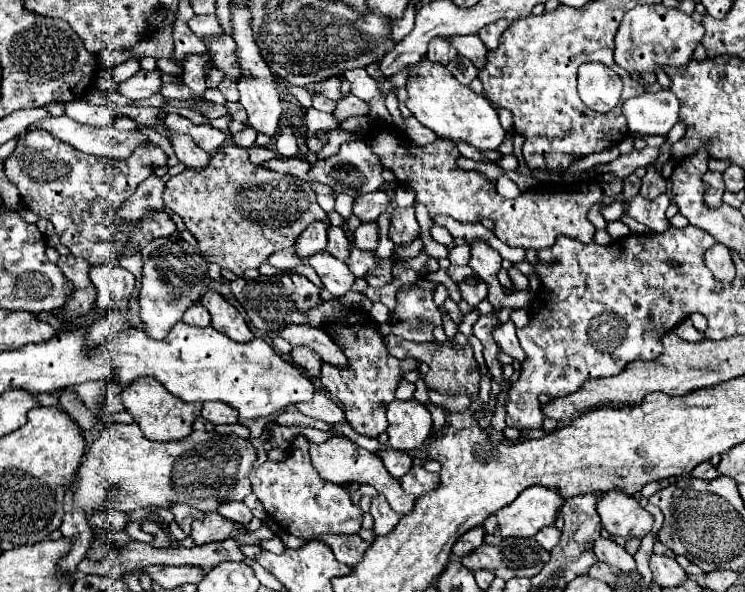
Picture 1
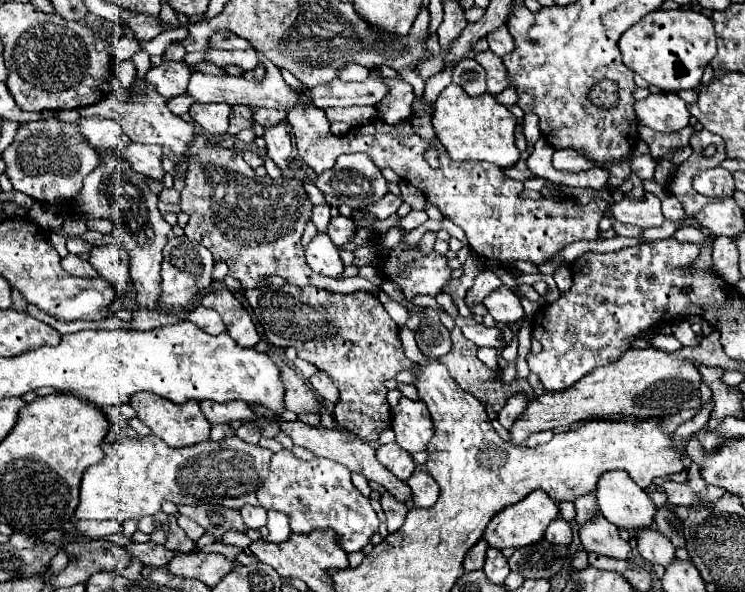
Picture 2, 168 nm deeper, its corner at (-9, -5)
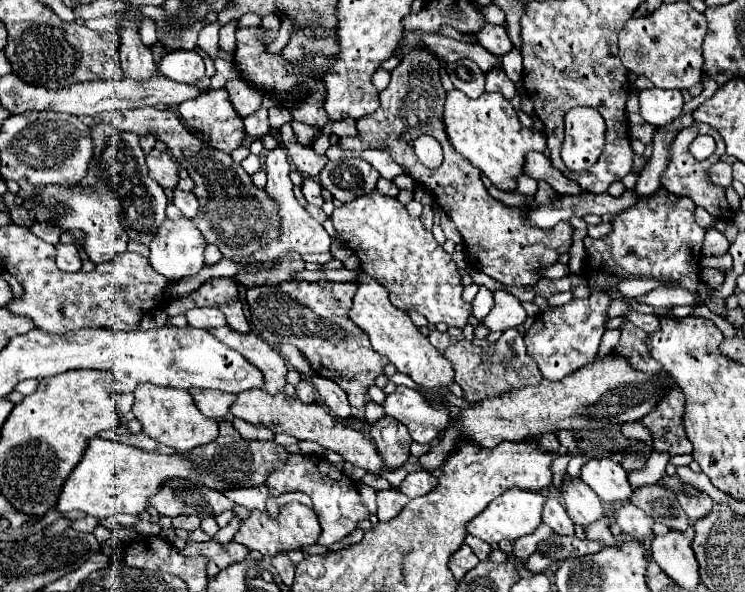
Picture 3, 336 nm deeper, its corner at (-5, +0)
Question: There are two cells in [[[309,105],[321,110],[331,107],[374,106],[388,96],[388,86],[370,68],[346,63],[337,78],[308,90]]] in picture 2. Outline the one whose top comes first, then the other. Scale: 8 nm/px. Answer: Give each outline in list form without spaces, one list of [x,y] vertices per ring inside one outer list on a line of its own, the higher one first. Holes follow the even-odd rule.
[[[346,63],[337,71],[337,78],[345,82],[360,82],[370,77],[370,68],[357,63]]]
[[[371,73],[364,81],[345,82],[339,78],[308,90],[309,105],[321,110],[331,107],[374,106],[388,96],[388,86],[378,75]]]

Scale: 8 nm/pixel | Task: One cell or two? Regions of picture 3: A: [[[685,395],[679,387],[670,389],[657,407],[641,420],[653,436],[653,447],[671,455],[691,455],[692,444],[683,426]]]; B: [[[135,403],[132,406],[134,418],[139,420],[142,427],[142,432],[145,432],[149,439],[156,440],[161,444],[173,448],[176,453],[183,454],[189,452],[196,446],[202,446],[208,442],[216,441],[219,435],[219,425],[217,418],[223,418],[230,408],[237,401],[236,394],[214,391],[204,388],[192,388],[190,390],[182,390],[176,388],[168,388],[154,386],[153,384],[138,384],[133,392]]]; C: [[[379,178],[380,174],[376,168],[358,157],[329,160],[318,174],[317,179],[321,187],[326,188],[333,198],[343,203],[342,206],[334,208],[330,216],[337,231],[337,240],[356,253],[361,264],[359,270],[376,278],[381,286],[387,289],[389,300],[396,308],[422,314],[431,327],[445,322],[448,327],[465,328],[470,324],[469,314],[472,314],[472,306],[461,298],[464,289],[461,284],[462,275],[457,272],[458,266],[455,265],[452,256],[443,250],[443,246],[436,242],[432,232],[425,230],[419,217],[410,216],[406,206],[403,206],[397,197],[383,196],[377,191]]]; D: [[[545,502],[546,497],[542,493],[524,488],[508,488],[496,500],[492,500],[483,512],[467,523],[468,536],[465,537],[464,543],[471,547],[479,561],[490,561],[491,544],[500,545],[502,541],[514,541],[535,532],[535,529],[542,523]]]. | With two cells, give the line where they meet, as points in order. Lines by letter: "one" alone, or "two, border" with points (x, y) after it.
A: one
B: two, border (188, 390), (196, 407), (207, 417), (214, 420)
C: two, border (376, 189), (359, 195), (343, 203)
D: two, border (468, 534), (471, 533), (490, 545)

